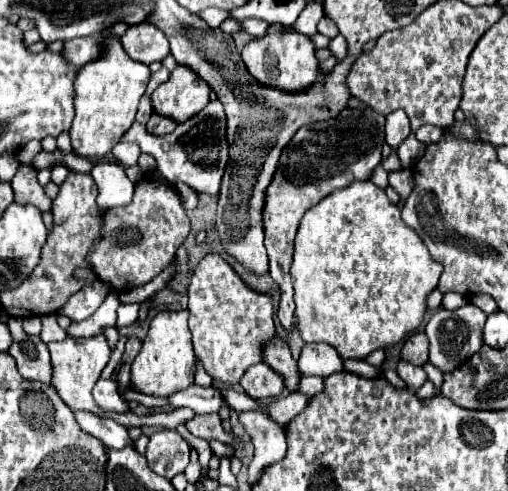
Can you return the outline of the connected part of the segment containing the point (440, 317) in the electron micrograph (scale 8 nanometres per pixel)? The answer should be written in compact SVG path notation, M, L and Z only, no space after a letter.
M466 303L464 307L454 309L454 311L440 307L426 325L426 335L430 339L430 361L442 373L464 363L464 359L468 359L468 355L474 355L482 345L484 321L486 321L486 313L472 303Z

